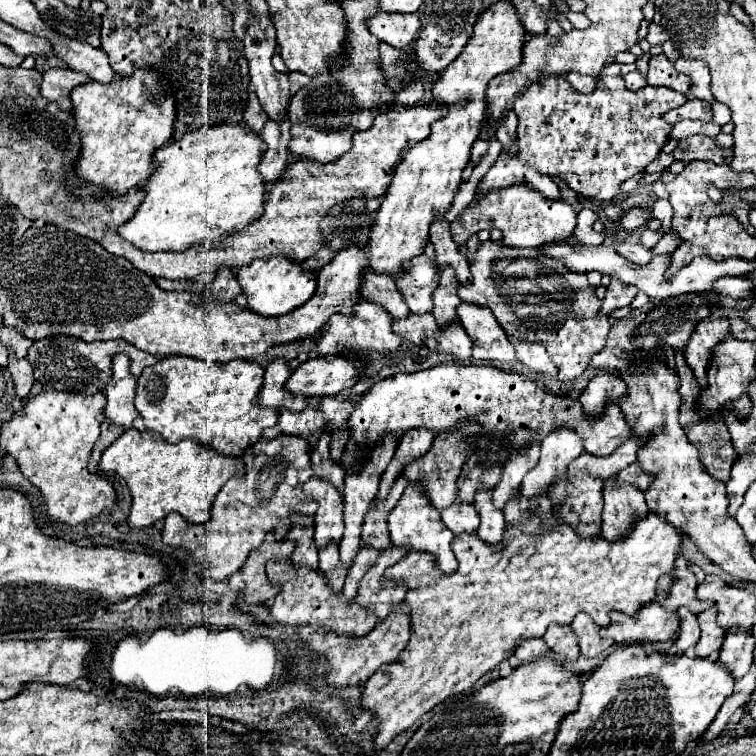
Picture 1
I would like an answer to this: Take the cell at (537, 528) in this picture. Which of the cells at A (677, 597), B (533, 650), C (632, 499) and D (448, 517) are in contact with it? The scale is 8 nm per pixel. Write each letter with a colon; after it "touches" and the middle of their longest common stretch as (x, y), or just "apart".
A: touches (657, 581)
B: touches (526, 639)
C: touches (626, 532)
D: touches (465, 533)

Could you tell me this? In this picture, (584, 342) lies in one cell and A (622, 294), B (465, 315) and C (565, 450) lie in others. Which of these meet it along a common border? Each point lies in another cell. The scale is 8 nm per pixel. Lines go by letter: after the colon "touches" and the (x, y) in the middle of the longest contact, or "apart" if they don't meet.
A: touches (600, 311)
B: touches (490, 311)
C: apart

